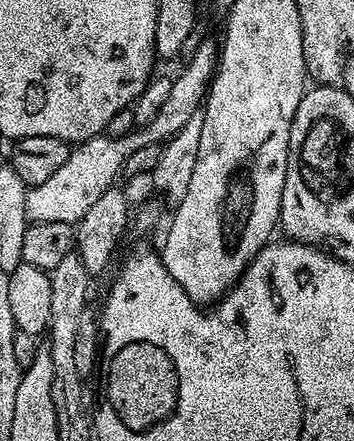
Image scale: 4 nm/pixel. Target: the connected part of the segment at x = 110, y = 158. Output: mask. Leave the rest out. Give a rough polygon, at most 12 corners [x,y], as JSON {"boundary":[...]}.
{"boundary":[[217,42],[175,74],[158,115],[121,137],[79,142],[29,188],[29,222],[75,226],[124,160],[163,146],[207,98]]}

